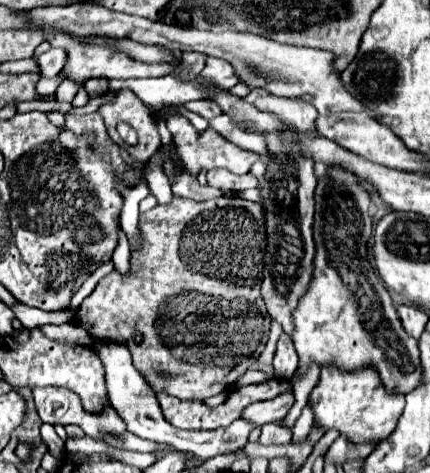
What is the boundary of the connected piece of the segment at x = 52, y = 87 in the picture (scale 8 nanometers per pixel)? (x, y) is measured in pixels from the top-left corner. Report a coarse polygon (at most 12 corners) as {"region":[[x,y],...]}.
{"region":[[59,76],[41,78],[37,92],[41,96],[55,94]]}

